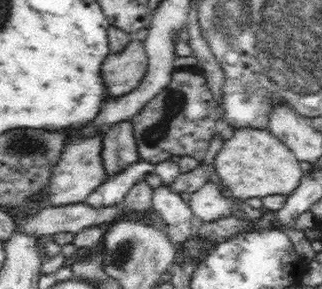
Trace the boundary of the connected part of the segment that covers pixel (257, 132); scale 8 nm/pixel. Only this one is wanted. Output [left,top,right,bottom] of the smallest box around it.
[214,128,303,201]

